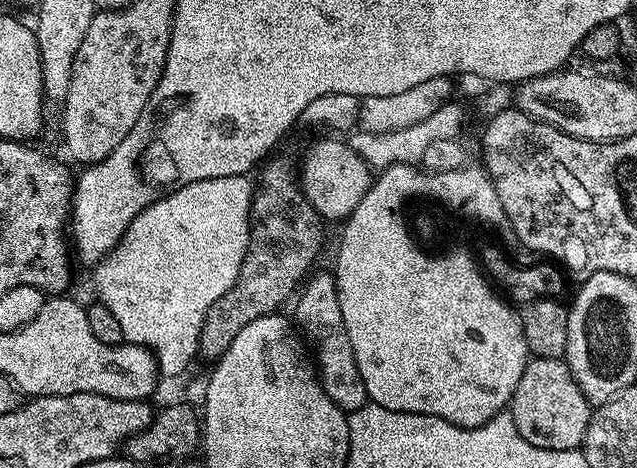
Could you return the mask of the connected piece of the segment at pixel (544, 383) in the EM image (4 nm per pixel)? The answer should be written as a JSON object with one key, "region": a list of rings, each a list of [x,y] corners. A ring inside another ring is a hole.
{"region":[[[535,356],[527,359],[508,411],[512,422],[516,422],[520,438],[532,442],[532,446],[540,446],[544,450],[578,450],[588,430],[592,405],[576,386],[565,359]]]}

